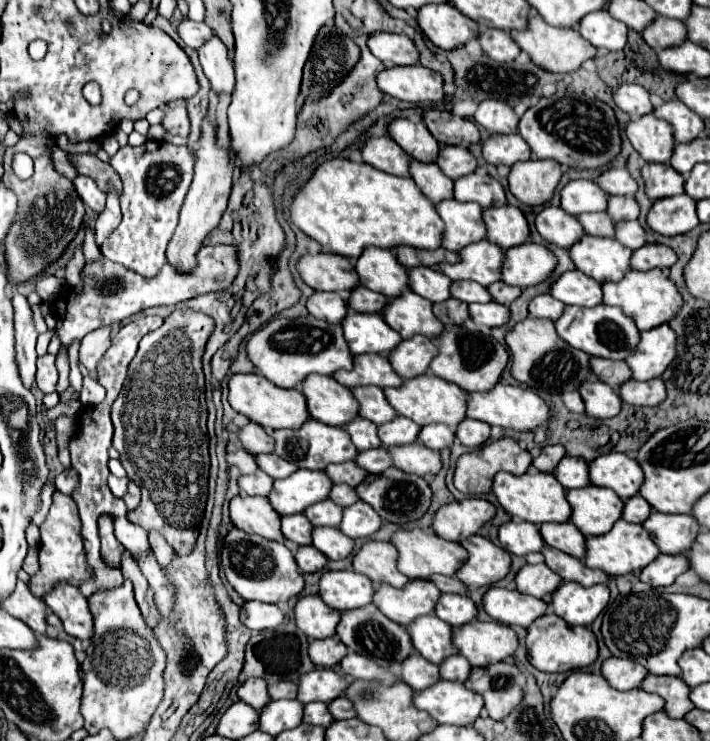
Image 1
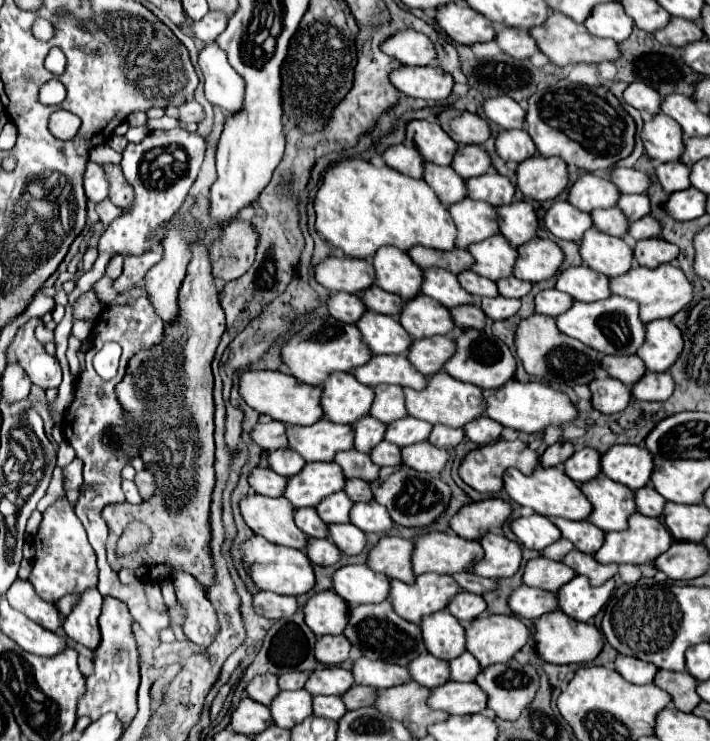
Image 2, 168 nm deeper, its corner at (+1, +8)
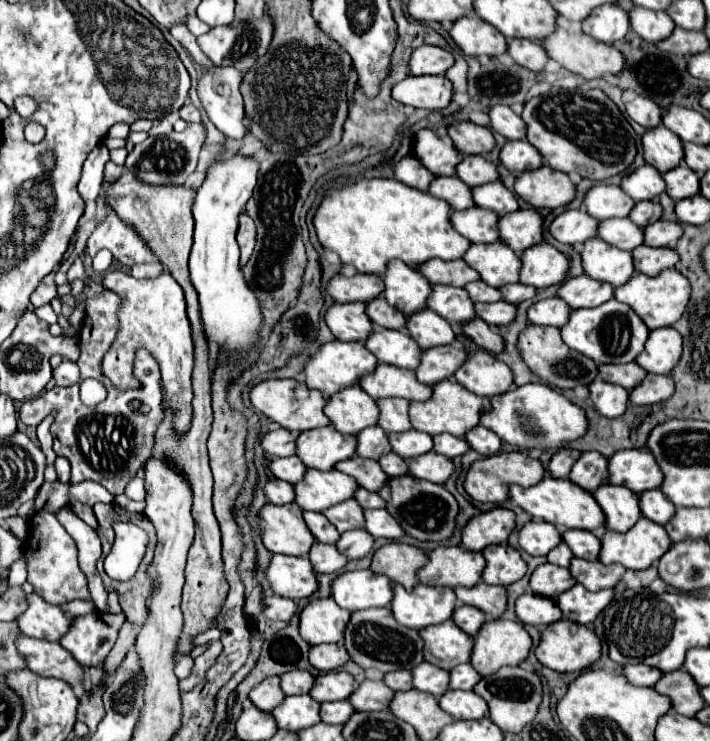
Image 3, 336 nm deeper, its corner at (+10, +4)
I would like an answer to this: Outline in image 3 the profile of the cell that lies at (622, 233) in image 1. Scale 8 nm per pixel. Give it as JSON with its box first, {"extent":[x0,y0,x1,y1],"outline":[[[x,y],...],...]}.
{"extent":[644,221,682,247],"outline":[[[656,221],[644,227],[644,245],[648,247],[668,247],[682,237],[682,225],[676,221]]]}

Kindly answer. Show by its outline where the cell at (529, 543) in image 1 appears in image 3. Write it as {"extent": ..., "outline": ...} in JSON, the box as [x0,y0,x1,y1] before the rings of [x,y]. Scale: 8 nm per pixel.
{"extent":[520,519,560,555],"outline":[[[532,519],[520,529],[520,547],[530,555],[548,555],[560,541],[560,531],[542,519]]]}

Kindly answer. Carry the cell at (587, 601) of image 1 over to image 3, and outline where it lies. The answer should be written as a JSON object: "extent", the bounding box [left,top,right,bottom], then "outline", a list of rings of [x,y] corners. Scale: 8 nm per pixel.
{"extent":[556,583,614,625],"outline":[[[578,583],[572,589],[568,589],[566,593],[562,593],[556,599],[556,603],[558,603],[564,619],[570,619],[580,625],[588,625],[588,623],[594,623],[594,619],[610,605],[612,597],[614,597],[612,589],[592,593]]]}

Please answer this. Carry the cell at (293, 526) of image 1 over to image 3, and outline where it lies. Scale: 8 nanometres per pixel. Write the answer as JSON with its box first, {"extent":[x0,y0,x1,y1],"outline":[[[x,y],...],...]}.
{"extent":[304,511,340,543],"outline":[[[304,511],[304,521],[306,521],[308,529],[312,531],[312,535],[316,537],[316,541],[322,541],[322,543],[336,543],[336,541],[340,539],[338,529],[336,529],[322,513]]]}

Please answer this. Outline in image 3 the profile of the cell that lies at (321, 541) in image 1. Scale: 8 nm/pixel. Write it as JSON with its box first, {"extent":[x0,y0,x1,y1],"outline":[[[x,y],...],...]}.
{"extent":[336,529,374,559],"outline":[[[360,529],[360,531],[346,531],[342,533],[340,541],[336,543],[338,551],[344,553],[348,559],[362,559],[366,557],[374,547],[374,537]]]}

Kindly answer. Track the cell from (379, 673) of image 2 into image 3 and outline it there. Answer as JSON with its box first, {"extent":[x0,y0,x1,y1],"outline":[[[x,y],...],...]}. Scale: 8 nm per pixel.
{"extent":[384,671,412,691],"outline":[[[392,671],[392,673],[386,673],[384,681],[394,691],[408,691],[408,689],[412,689],[412,673],[410,671]]]}

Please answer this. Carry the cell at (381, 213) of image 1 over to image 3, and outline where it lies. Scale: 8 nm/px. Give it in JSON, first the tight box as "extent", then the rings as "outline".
{"extent":[314,179,470,277],"outline":[[[360,179],[326,195],[314,215],[314,227],[320,243],[336,251],[344,265],[382,277],[392,259],[400,259],[410,267],[418,267],[434,257],[444,261],[460,259],[470,241],[452,229],[450,211],[452,207],[446,201],[396,179]]]}

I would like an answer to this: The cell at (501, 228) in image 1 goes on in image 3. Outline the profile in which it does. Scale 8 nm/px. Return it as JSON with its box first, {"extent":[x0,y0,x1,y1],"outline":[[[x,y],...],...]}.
{"extent":[500,209,544,255],"outline":[[[518,209],[500,217],[500,241],[522,255],[528,247],[544,241],[544,219],[534,209]]]}

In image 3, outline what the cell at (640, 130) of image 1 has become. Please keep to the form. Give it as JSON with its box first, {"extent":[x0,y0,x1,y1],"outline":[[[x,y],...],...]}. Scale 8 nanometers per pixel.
{"extent":[642,125,684,173],"outline":[[[664,125],[646,131],[642,137],[642,147],[646,163],[656,167],[660,173],[678,167],[684,159],[680,137],[676,137],[676,133],[672,133],[670,129],[664,129]]]}

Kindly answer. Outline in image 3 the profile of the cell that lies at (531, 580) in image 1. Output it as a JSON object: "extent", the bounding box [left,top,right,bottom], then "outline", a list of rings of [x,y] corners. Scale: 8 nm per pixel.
{"extent":[530,563,576,597],"outline":[[[544,563],[536,567],[536,571],[530,577],[532,593],[544,595],[544,597],[558,597],[560,593],[568,591],[574,583],[576,579],[570,575],[568,569],[552,563]]]}

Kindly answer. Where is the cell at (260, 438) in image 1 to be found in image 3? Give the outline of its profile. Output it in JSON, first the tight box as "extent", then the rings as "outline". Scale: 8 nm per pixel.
{"extent":[262,429,298,457],"outline":[[[276,429],[276,431],[270,431],[262,439],[262,447],[264,447],[266,455],[278,455],[278,457],[296,455],[296,437],[298,437],[298,433],[294,433],[294,431]]]}

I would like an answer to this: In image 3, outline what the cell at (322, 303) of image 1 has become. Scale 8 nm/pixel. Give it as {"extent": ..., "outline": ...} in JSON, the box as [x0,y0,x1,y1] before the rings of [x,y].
{"extent":[326,303,372,341],"outline":[[[334,303],[326,311],[326,325],[340,341],[366,341],[372,333],[372,321],[366,315],[366,303]]]}

